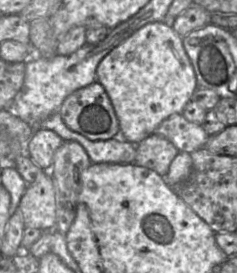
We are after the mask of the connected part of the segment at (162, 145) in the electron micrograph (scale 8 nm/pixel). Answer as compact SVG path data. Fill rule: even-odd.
M151 134L136 146L134 164L151 169L160 176L166 176L169 166L179 150L166 138Z

